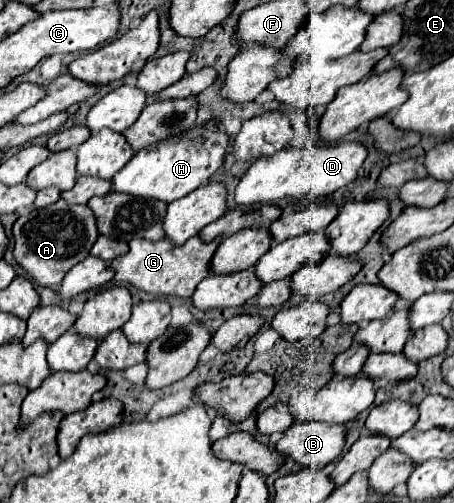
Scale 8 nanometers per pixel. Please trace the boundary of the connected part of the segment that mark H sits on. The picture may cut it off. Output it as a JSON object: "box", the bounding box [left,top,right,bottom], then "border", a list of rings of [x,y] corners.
{"box":[113,124,229,204],"border":[[[213,124],[207,128],[193,128],[189,134],[181,134],[179,140],[163,140],[159,144],[153,144],[151,148],[137,152],[129,160],[129,164],[125,164],[125,168],[121,168],[117,176],[113,176],[113,192],[171,204],[173,200],[179,200],[201,184],[209,182],[211,174],[223,164],[227,140],[229,136],[225,132],[219,132],[217,124]]]}

